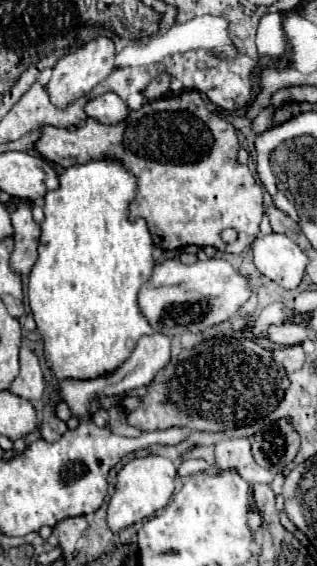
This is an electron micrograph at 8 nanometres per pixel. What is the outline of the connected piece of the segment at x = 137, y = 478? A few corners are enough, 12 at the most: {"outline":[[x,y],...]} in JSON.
{"outline":[[127,462],[117,474],[107,526],[117,534],[173,496],[175,462]]}

